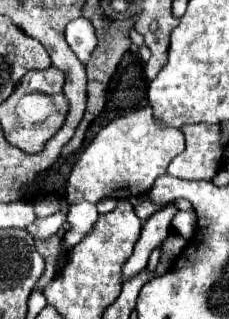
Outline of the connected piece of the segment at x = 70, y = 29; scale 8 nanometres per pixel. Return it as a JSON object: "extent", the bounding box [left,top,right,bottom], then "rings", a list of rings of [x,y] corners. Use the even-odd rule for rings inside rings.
{"extent":[66,17,96,63],"rings":[[[78,17],[72,23],[66,25],[66,41],[70,45],[70,49],[76,53],[76,57],[86,63],[90,59],[90,53],[96,47],[96,35],[94,35],[94,27],[88,19]]]}

